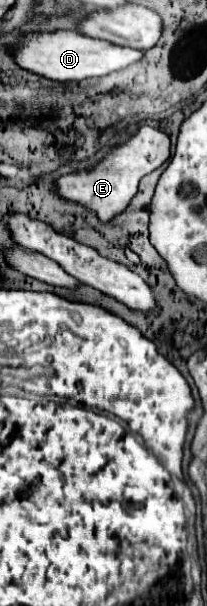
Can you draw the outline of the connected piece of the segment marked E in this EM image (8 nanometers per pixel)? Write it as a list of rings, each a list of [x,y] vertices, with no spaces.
[[[141,124],[125,144],[111,148],[111,152],[91,170],[81,170],[77,174],[57,178],[53,190],[59,198],[77,202],[83,208],[95,212],[99,222],[109,222],[129,206],[131,198],[137,194],[139,180],[151,174],[169,158],[169,146],[169,136],[165,132],[151,124]]]

